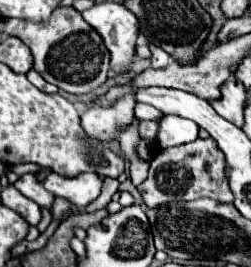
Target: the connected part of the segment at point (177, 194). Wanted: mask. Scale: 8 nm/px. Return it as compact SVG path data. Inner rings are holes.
M197 138L195 142L181 144L157 154L151 160L149 176L143 180L137 190L143 196L143 202L149 208L157 208L161 204L177 202L177 200L197 200L197 198L213 198L217 202L233 202L233 194L229 190L229 182L225 178L225 154L217 146L213 138ZM209 166L209 170L205 170Z

